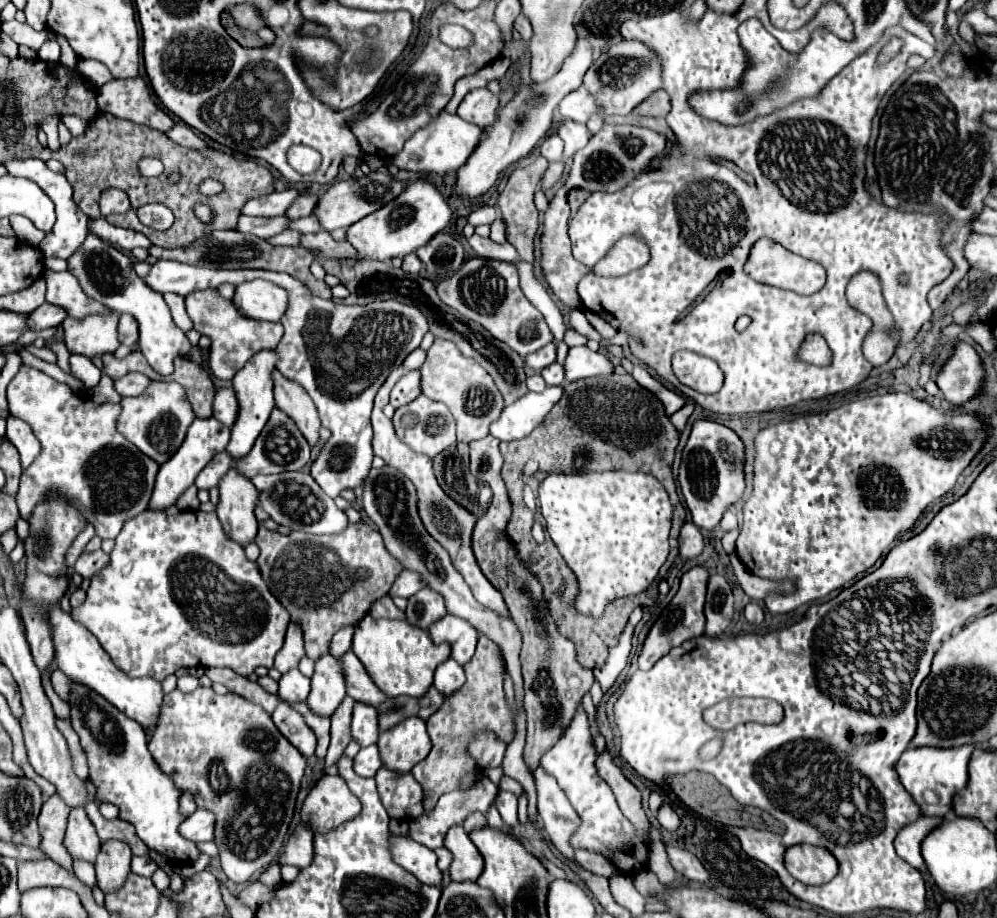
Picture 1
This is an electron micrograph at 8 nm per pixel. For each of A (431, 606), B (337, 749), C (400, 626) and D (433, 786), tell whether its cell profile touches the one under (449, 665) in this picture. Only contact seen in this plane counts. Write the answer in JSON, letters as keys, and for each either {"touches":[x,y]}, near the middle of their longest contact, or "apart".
{"A":"apart","B":"apart","C":{"touches":[436,668]},"D":{"touches":[462,684]}}

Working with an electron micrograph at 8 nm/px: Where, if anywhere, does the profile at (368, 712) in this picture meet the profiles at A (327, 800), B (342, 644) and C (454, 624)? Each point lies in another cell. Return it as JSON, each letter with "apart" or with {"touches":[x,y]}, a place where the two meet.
{"A":"apart","B":"apart","C":"apart"}

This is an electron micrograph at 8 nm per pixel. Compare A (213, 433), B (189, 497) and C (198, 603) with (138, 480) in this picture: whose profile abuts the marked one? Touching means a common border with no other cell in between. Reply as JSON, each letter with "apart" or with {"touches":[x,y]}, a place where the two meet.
{"A":{"touches":[153,487]},"B":"apart","C":{"touches":[127,520]}}

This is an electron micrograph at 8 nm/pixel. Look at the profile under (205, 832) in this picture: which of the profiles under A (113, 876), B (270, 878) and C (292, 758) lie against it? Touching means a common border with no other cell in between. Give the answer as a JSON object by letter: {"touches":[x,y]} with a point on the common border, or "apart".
{"A":"apart","B":"apart","C":{"touches":[215,818]}}

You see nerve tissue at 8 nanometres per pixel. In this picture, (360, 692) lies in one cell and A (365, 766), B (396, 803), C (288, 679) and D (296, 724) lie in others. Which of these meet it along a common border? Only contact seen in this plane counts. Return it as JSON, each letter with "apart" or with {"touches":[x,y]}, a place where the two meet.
{"A":"apart","B":"apart","C":"apart","D":"apart"}

